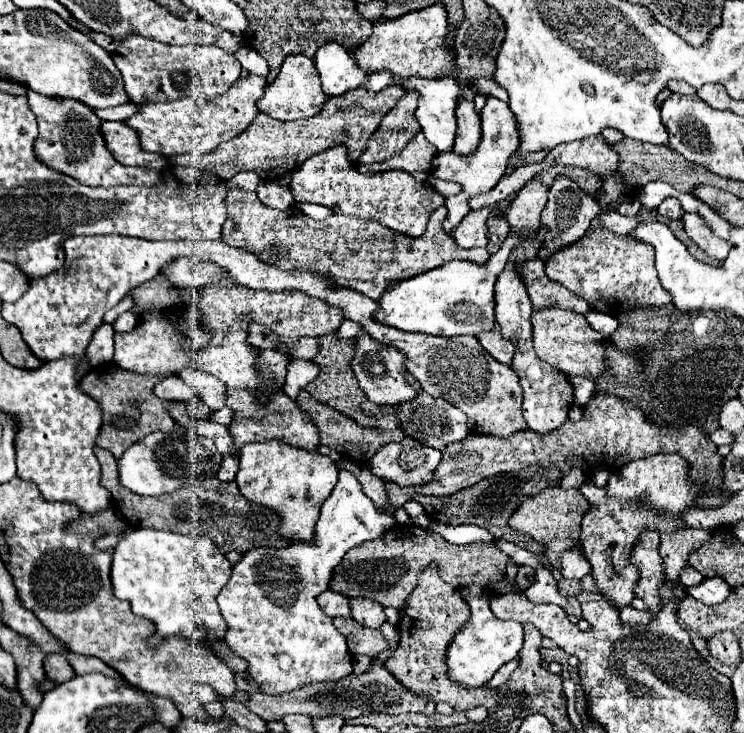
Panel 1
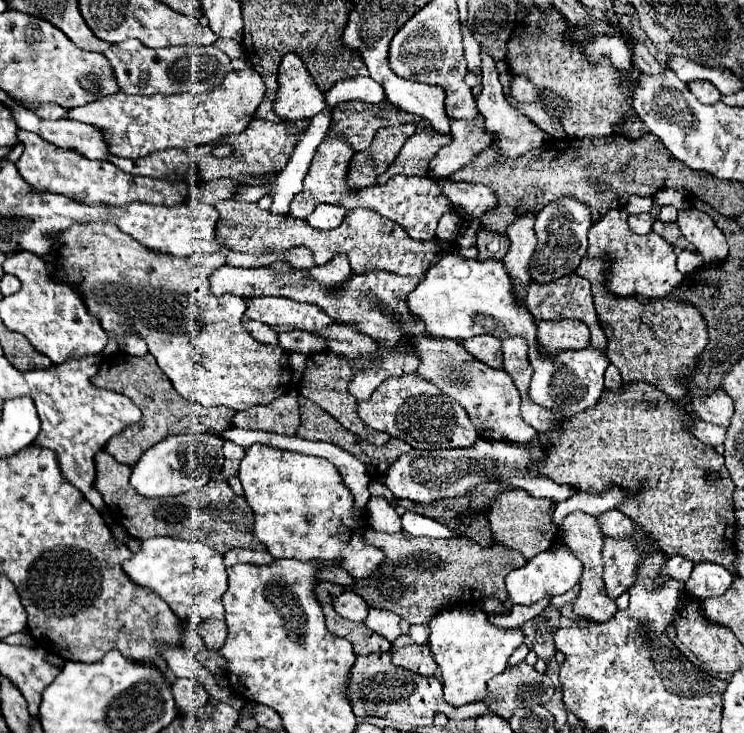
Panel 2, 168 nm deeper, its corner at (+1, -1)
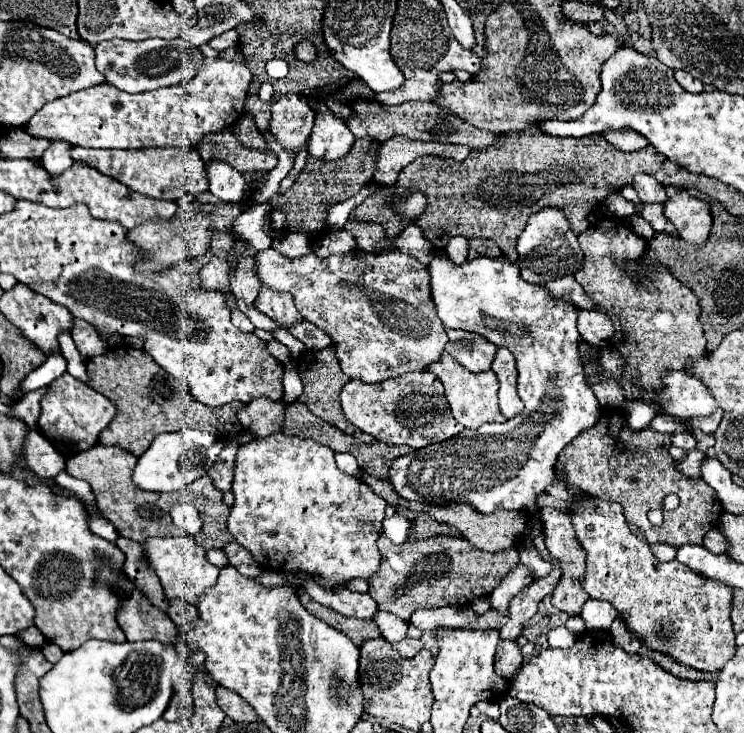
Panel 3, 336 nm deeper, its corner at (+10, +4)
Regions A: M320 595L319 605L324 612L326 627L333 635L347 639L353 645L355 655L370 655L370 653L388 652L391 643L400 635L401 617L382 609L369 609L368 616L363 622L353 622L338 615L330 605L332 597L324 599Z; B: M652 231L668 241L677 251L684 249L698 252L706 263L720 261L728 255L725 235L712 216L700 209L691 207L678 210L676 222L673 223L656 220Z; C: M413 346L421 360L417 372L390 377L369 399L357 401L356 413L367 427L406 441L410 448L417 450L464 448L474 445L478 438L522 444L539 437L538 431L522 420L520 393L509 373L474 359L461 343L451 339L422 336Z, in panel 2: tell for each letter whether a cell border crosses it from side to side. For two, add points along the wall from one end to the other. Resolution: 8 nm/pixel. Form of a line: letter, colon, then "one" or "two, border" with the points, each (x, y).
A: two, border (363, 621), (367, 628), (381, 634), (390, 643)
B: two, border (676, 222), (681, 234), (695, 250)
C: two, border (417, 371), (449, 394), (461, 406), (479, 437)

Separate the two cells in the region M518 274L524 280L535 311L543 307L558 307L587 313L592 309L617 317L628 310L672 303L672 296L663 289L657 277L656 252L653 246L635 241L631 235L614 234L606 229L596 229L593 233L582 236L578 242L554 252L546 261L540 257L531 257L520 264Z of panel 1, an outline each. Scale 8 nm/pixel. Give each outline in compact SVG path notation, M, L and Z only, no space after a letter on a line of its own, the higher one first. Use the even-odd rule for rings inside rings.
M596 229L593 233L582 236L578 242L554 252L550 259L544 261L544 269L549 280L563 285L575 296L586 300L590 304L590 309L603 312L603 314L617 317L628 310L666 306L672 303L672 296L663 289L657 277L655 249L649 244L633 240L628 234L620 235L606 231L606 229Z
M531 257L520 264L518 274L524 280L535 311L543 307L567 308L579 313L590 311L590 304L586 300L582 300L563 285L547 278L544 261L540 257Z

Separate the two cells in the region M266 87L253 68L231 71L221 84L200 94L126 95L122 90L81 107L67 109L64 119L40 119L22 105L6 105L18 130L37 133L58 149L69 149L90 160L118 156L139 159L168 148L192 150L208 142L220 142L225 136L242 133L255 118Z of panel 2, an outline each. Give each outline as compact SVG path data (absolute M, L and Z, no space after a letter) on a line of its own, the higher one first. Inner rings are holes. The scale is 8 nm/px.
M253 68L231 71L221 84L200 94L126 95L122 90L81 107L67 109L66 120L92 125L102 131L109 153L139 159L168 148L192 150L208 142L220 142L225 136L242 133L255 118L266 87Z
M16 103L5 107L13 114L18 130L37 133L58 149L69 149L90 160L105 160L111 155L105 137L97 127L66 118L57 121L40 119L32 110Z

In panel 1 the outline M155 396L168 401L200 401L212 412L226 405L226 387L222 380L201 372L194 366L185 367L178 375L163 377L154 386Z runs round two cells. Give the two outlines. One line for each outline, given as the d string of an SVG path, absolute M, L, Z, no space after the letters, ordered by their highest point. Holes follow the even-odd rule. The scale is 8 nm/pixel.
M194 366L185 367L178 376L196 392L199 401L205 403L212 412L219 411L226 405L225 384L216 376L201 372Z
M175 374L163 377L163 379L154 386L154 394L167 402L187 401L191 403L199 400L196 392L192 391L191 387L188 387L188 384L184 383L183 379L180 379L179 376Z

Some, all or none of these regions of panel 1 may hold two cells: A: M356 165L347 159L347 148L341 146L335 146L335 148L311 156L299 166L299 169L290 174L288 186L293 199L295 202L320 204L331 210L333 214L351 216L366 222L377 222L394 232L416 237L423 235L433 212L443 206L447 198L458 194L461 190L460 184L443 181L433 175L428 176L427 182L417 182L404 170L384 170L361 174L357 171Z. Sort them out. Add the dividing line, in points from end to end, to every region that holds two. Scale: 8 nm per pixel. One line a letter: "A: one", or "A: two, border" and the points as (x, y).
A: two, border (426, 182), (430, 183), (438, 193), (446, 198)

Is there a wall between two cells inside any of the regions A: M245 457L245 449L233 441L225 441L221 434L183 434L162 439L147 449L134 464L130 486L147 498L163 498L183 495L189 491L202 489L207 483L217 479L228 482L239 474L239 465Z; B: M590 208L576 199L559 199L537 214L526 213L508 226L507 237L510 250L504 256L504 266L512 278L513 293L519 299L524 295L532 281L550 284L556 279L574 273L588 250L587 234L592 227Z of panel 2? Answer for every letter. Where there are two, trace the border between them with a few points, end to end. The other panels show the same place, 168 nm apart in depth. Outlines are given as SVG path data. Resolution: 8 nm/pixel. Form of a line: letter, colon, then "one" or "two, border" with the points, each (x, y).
A: two, border (225, 441), (222, 446), (223, 462), (220, 478)
B: two, border (535, 214), (533, 225), (536, 241), (535, 249), (527, 264), (527, 272), (531, 281)

